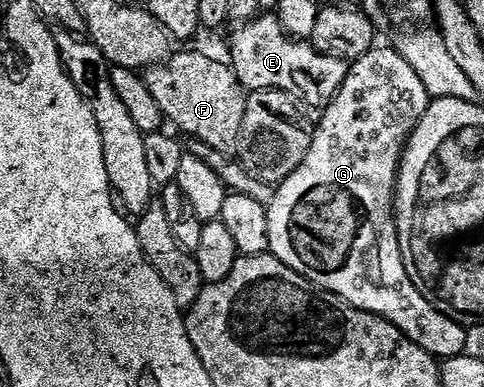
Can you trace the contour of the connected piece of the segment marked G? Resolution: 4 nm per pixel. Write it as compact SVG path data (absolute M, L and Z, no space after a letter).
M374 47L368 49L365 54L358 57L356 61L348 66L347 72L344 74L341 82L341 88L334 94L332 101L325 106L320 114L321 122L317 125L317 130L311 133L308 138L307 146L309 150L305 153L305 158L290 172L284 181L276 186L273 194L273 200L269 202L267 208L267 231L269 232L269 252L287 267L291 267L291 271L295 271L299 275L303 275L311 283L315 283L320 289L326 289L328 293L339 295L347 303L351 303L357 309L362 309L368 313L377 313L380 317L387 318L395 327L399 327L399 331L403 331L412 339L419 347L423 347L423 351L432 353L438 359L447 357L460 357L465 352L465 344L467 343L467 329L460 320L448 317L447 314L441 313L432 303L426 299L415 287L415 283L411 283L411 279L407 275L407 267L403 267L403 255L401 249L397 245L397 222L395 220L395 190L397 188L397 170L401 163L401 154L405 148L407 140L407 131L412 131L417 125L417 121L425 114L425 109L429 106L430 95L423 87L423 83L419 79L419 75L415 75L415 70L411 68L411 63L407 63L407 59L403 59L403 55L399 55L396 49L386 47Z

